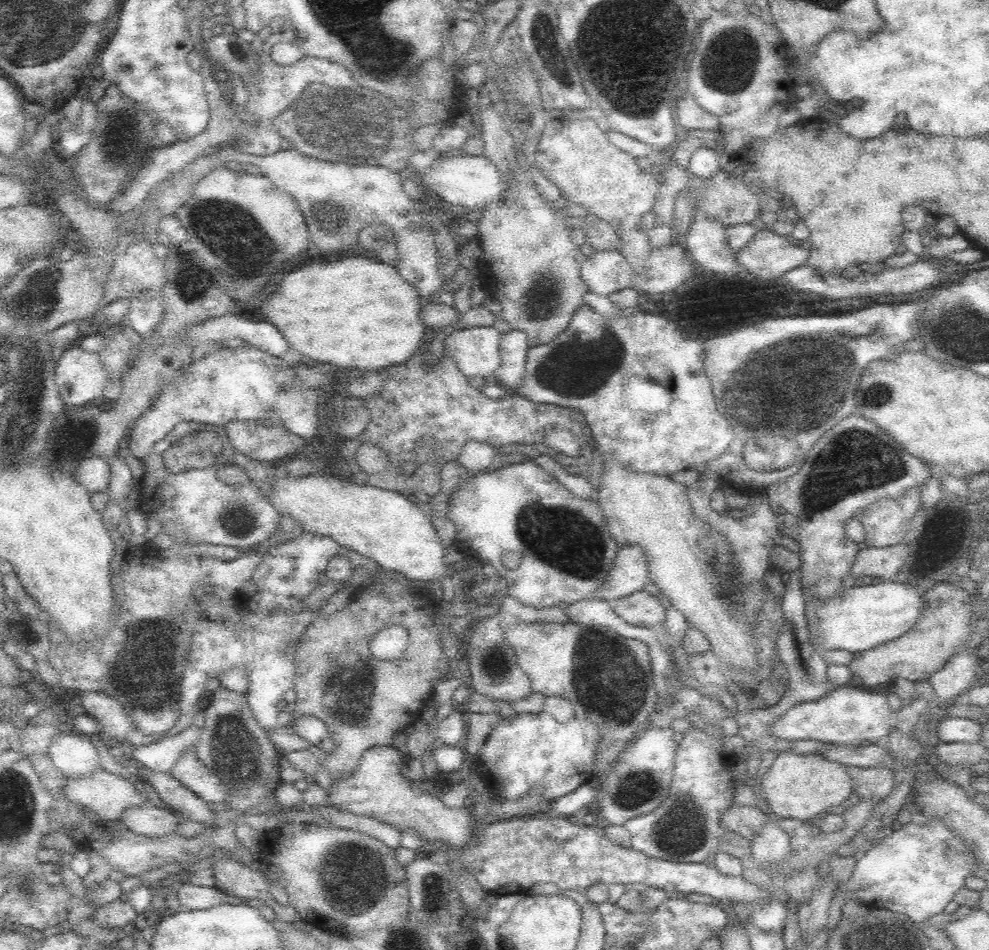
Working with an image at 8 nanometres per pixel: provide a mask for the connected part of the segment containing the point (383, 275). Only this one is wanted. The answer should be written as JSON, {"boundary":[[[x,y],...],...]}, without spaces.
{"boundary":[[[352,256],[336,262],[312,262],[290,272],[278,290],[264,300],[260,312],[266,316],[266,322],[278,326],[294,356],[300,352],[308,356],[304,360],[316,360],[320,364],[328,362],[332,368],[380,370],[408,362],[416,354],[416,348],[420,348],[426,330],[426,324],[420,320],[422,304],[416,286],[406,282],[392,264]]]}

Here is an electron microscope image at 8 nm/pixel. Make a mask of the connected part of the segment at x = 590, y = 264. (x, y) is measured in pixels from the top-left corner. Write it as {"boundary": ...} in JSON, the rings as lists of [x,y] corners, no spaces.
{"boundary":[[[600,250],[582,264],[582,280],[596,296],[610,296],[614,292],[632,288],[634,272],[618,250]]]}

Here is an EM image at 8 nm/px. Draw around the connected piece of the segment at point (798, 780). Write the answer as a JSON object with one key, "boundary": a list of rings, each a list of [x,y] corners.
{"boundary":[[[786,750],[786,752],[780,752],[780,756],[768,768],[768,774],[762,780],[762,792],[764,792],[768,812],[772,812],[776,818],[812,822],[816,816],[820,816],[824,812],[840,810],[840,804],[844,804],[848,798],[854,798],[854,778],[852,778],[848,766],[842,766],[838,762],[830,762],[822,754],[806,754],[804,756],[804,754],[796,754],[792,750]]]}

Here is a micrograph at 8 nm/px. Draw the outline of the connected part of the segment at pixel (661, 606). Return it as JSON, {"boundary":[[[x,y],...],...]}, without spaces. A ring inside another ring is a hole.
{"boundary":[[[638,590],[624,598],[616,600],[616,614],[630,622],[632,626],[652,628],[656,624],[666,624],[666,610],[670,606],[658,594],[648,594],[646,590]]]}

